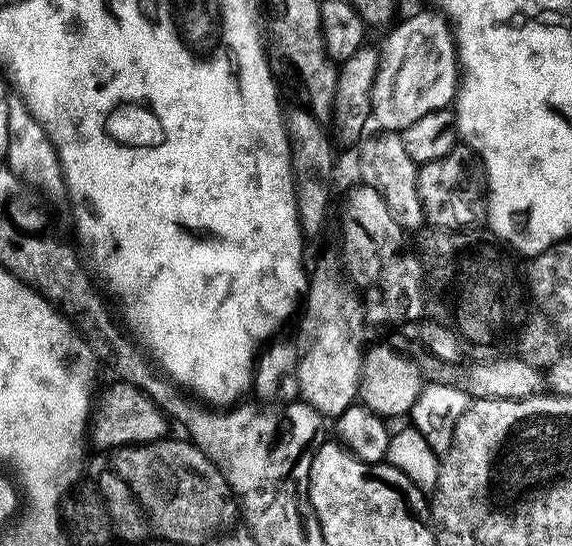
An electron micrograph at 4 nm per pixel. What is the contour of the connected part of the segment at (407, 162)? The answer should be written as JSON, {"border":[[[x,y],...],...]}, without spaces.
{"border":[[[377,131],[374,134],[374,137],[366,136],[356,150],[356,152],[358,151],[357,169],[361,172],[360,180],[364,184],[375,187],[375,191],[379,191],[379,195],[383,195],[383,203],[387,203],[387,211],[391,211],[395,223],[399,223],[399,227],[403,231],[417,229],[420,225],[424,226],[426,220],[421,211],[417,191],[419,168],[417,162],[411,159],[411,155],[407,155],[400,133]]]}

